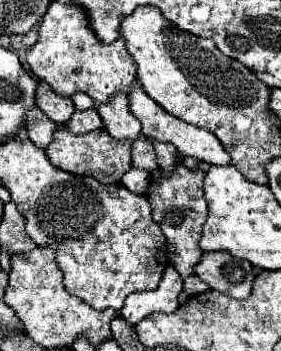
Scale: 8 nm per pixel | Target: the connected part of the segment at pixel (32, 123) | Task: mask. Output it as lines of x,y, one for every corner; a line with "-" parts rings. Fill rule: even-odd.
33,107
29,111
29,117
27,117
27,125
25,125
25,131
27,131
27,137
41,149
45,149
49,143
51,143
51,135
53,131
57,129
57,125
53,121
49,121
49,117
45,117
45,113
39,109
39,107

